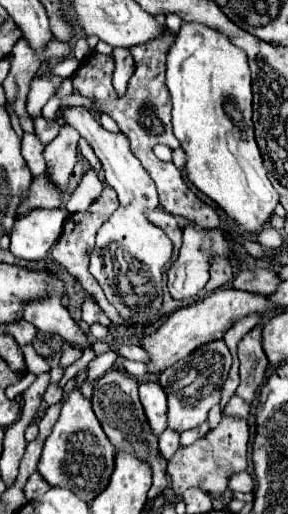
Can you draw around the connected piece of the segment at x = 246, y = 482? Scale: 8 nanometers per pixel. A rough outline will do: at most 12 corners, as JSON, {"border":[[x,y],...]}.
{"border":[[247,472],[229,478],[231,492],[253,492],[253,478]]}

